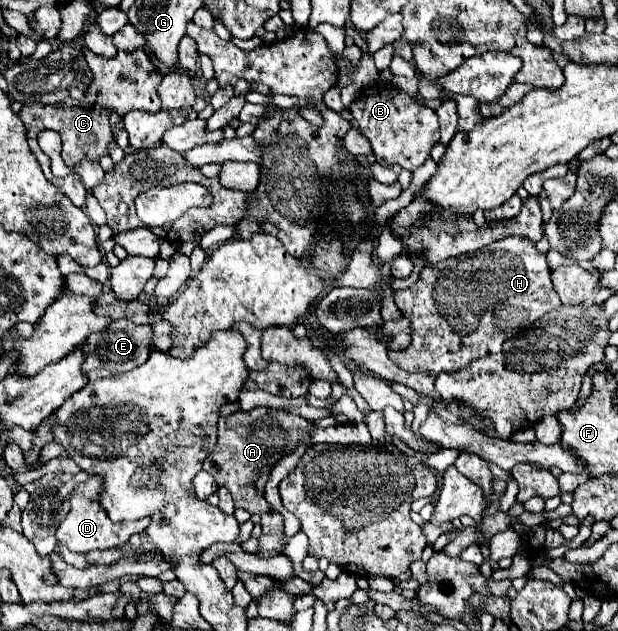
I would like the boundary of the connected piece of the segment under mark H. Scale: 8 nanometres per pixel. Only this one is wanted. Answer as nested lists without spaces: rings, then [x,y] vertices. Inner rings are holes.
[[[506,237],[474,253],[464,253],[444,263],[424,267],[418,283],[396,291],[394,301],[398,309],[410,319],[412,341],[404,351],[390,351],[390,359],[404,371],[412,373],[456,373],[478,357],[498,353],[504,341],[528,329],[536,319],[560,305],[560,299],[550,281],[550,267],[546,253],[538,251],[530,239]]]

